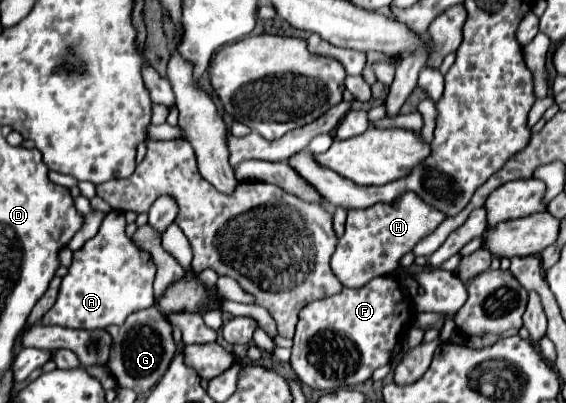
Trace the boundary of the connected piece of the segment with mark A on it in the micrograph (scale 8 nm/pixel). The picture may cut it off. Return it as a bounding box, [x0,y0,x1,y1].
[40,211,156,329]

